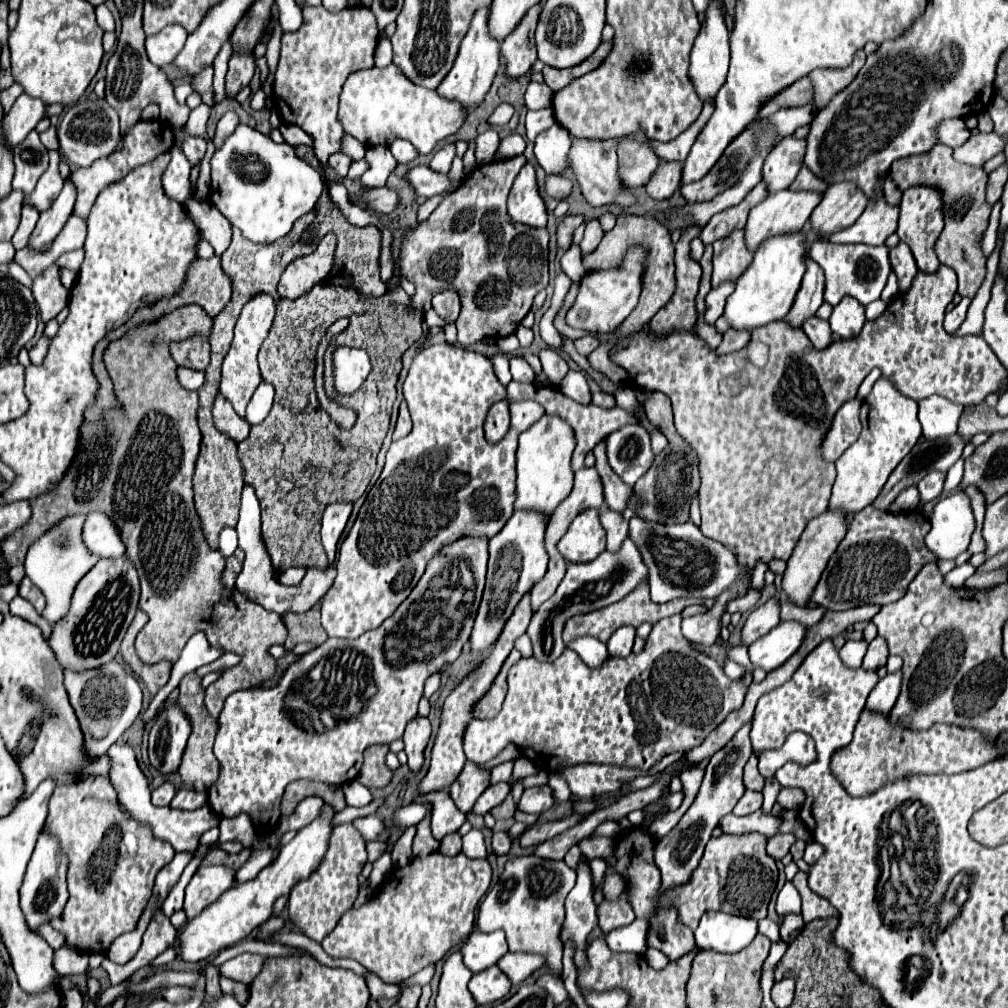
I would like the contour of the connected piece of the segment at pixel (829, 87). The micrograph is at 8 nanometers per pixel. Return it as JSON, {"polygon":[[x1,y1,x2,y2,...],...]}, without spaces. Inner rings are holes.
{"polygon":[[859,50,853,58,853,62,847,66,847,68,837,68,837,70,831,70,831,68,821,68,821,70,813,70,809,74,809,78,813,80,813,86,815,86,815,104,819,108,825,108,825,104,829,104,829,100,841,92,843,88,847,88,857,72,863,68,865,64,865,52]]}

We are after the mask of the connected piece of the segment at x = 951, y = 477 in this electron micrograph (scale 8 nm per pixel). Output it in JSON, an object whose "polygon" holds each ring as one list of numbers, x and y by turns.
{"polygon":[[959,458,947,472,947,480,945,480,945,492,951,492,959,486,961,482,961,476,963,476,963,458]]}

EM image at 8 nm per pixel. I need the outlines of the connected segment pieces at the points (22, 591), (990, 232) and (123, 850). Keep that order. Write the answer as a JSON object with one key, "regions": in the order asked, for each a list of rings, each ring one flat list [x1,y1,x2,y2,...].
{"regions":[[[25,576,25,578,21,580,21,584,19,584,19,596,25,598,25,600,29,600,39,614,43,612,43,608,45,608,45,598,43,598,41,590,39,590,27,576]],[[997,202,991,210,991,220,989,220,989,228,985,230,985,236,983,236,983,242,981,242,981,250,983,250,983,256,989,258,997,246,997,224,999,224,999,212,1001,212,1001,204]],[[103,776,59,786,49,802,45,828,59,836,61,848,69,858,69,898,63,914,49,924,65,934,69,948,105,952,117,936,137,928,151,898,155,876,173,860,175,850,169,842,157,840,151,828,137,822,127,810,123,814,113,784]]]}

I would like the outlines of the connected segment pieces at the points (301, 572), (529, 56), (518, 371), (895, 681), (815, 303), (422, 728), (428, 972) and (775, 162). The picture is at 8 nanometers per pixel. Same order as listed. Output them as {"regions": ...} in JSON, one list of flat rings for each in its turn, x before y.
{"regions":[[[289,568,280,574,278,581,287,586,298,585,303,580,303,576,305,576,305,568]],[[543,4,533,6,523,20,517,24,517,28,503,40,501,44,501,54,507,60,507,74,511,78,519,78,529,72,529,68,537,60,535,52,535,28,539,14,543,10]],[[511,356,511,376,517,382,533,382,535,372,521,356]],[[901,670,889,672,885,678,879,680,879,684,869,694,867,708,881,714,889,714,899,696,899,690,901,690]],[[807,260,807,272,805,272,803,284,795,296,793,308,783,318,783,322,787,322,791,328,803,328,803,324,811,316,815,316,815,312,823,304,823,300,821,300,823,280,825,280,825,276,821,276,819,264,813,260]],[[415,716,413,722,407,724,407,730,405,730,405,736,403,736,403,742,405,742,405,754,409,758,407,766,413,774,417,774,421,768,423,768,423,762,425,762,425,748,429,744,429,738,431,738,431,724,427,718,421,718,421,716]],[[430,965,425,969,423,969,422,971,420,971,419,974,417,974,417,976,409,978,407,982,403,982,403,984,401,984,401,988,403,988,405,984,411,984,411,982,413,982,413,984,428,984,430,983,434,973,435,973,435,965]],[[789,136,771,150,763,166,763,182,767,182,769,194,789,188,789,184,795,180,803,166,805,148,807,148,805,140]]]}

